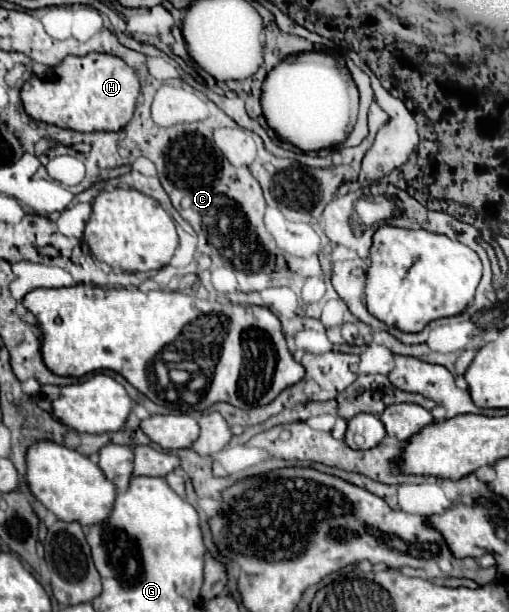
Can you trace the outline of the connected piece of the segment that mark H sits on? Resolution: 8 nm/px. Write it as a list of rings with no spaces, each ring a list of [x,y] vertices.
[[[105,52],[67,56],[61,64],[39,76],[31,76],[21,88],[25,112],[45,124],[77,132],[117,132],[125,128],[135,112],[139,78],[121,58]]]

